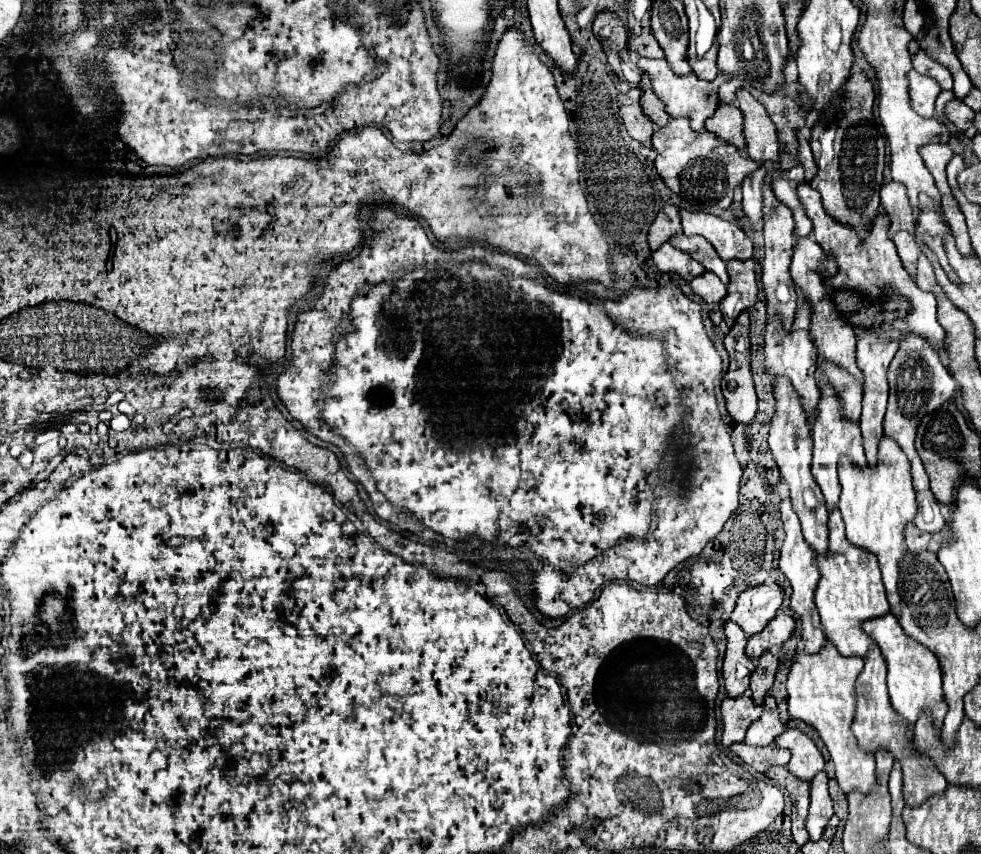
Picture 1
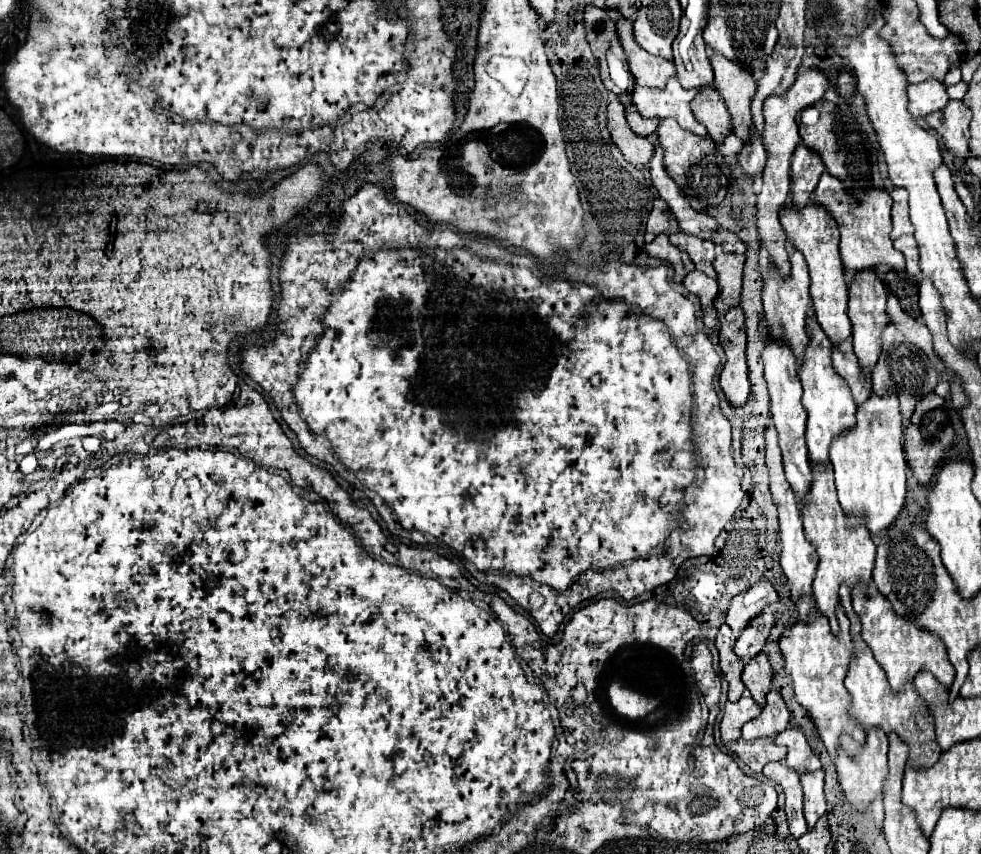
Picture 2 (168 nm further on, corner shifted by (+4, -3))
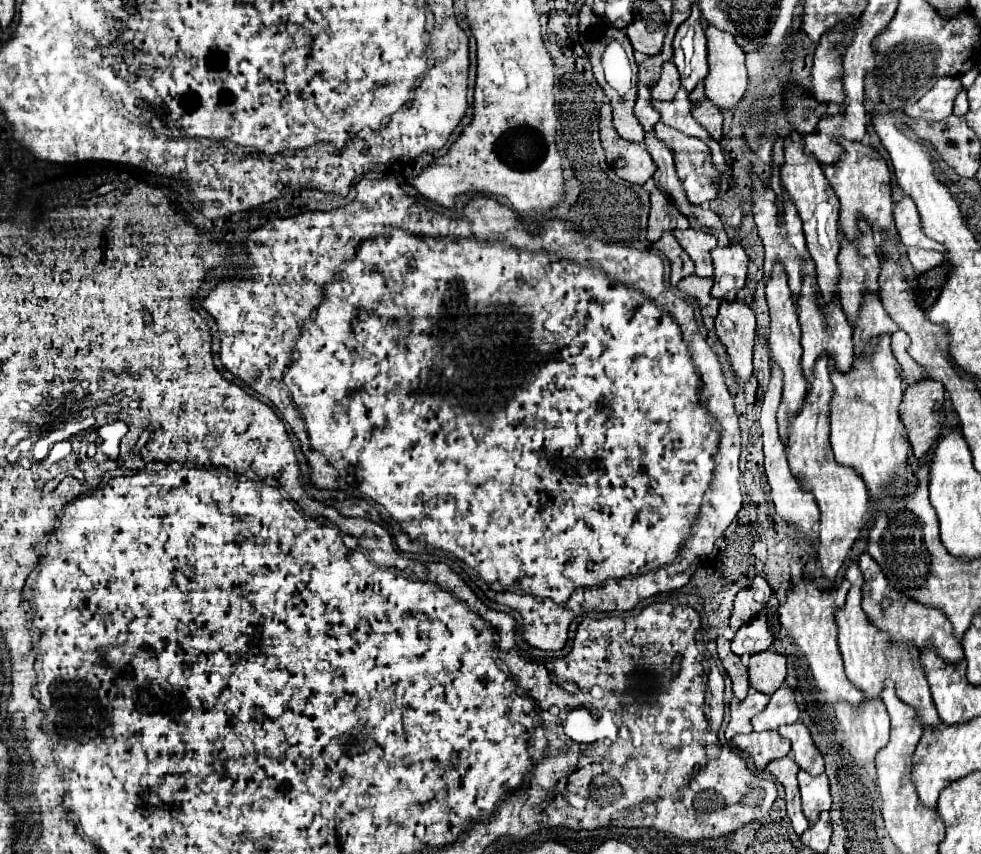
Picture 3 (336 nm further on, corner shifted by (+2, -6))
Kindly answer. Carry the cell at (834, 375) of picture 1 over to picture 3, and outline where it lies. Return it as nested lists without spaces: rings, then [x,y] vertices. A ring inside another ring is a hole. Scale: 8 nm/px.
[[[866,292],[860,306],[860,316],[856,320],[854,328],[854,352],[856,354],[868,354],[868,340],[872,336],[894,333],[898,326],[892,322],[892,318],[886,314],[884,306],[880,304],[880,298],[876,294]]]

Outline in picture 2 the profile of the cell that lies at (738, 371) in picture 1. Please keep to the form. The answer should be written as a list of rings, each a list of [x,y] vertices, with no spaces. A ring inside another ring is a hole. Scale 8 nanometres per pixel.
[[[734,307],[720,319],[720,345],[726,351],[726,365],[720,373],[720,387],[732,407],[744,407],[750,395],[746,367],[746,331],[744,313]]]

